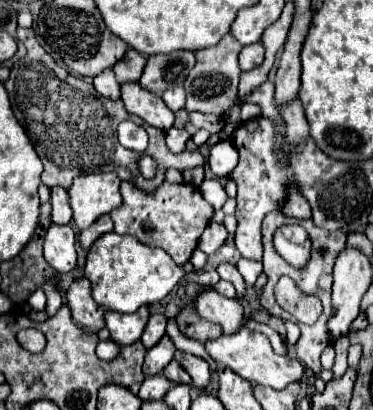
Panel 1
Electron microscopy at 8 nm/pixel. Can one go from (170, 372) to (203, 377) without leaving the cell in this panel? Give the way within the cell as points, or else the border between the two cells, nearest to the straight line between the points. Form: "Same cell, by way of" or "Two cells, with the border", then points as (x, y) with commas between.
Two cells, with the border (174, 359), (177, 360), (177, 362), (179, 362), (179, 364), (189, 373), (189, 376), (192, 380), (191, 385)

